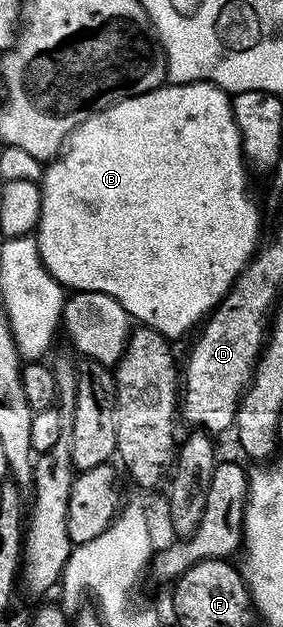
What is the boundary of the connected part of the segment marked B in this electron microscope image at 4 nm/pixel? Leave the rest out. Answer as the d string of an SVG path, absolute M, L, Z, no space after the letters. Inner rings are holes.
M194 81L188 85L164 83L148 93L127 97L82 121L67 138L63 152L42 170L42 213L37 226L40 259L64 290L81 293L101 291L117 299L117 303L121 303L121 307L125 307L127 314L140 326L156 329L168 339L183 337L218 307L261 244L261 209L255 206L251 198L247 169L249 165L243 156L243 136L235 122L227 90L209 81Z

